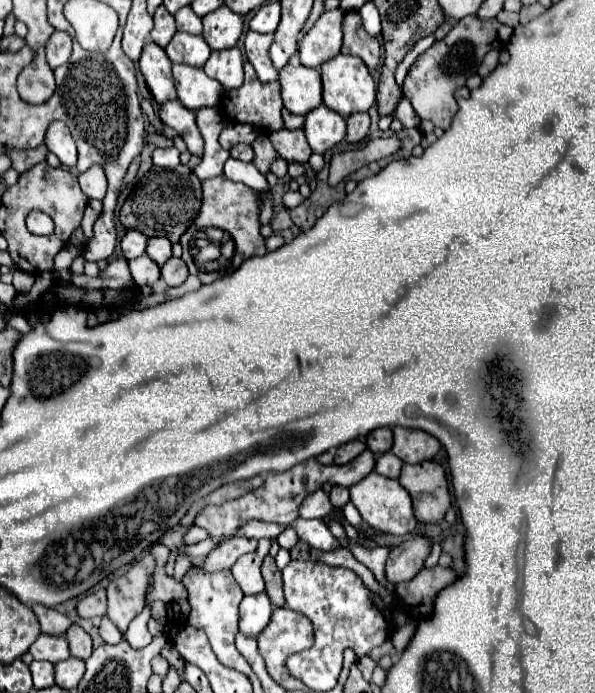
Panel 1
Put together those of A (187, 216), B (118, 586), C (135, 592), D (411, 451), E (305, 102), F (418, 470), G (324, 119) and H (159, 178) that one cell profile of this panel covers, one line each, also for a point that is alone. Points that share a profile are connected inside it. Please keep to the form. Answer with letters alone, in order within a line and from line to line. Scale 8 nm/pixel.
A H
B C
D
E
F
G

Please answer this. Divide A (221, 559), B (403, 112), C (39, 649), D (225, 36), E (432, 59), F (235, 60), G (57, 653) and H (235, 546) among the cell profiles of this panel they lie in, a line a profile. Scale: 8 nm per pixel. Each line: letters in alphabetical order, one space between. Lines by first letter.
A H
B
C G
D
E
F

